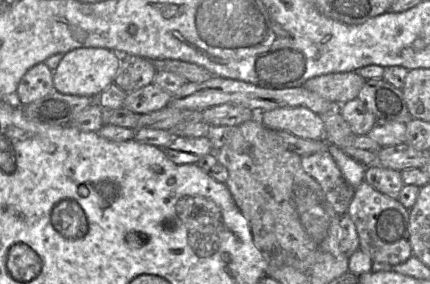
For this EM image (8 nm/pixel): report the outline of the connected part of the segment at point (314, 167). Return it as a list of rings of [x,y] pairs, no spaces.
[[[329,151],[301,156],[301,165],[320,184],[334,210],[341,217],[348,213],[355,188],[346,182]]]

